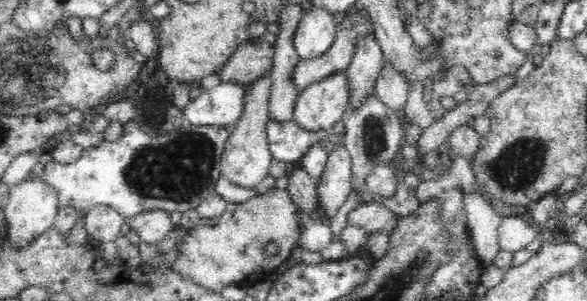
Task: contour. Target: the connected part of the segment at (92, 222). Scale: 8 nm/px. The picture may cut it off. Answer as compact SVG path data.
M94 206L85 215L85 229L92 240L114 242L121 236L127 222L123 215L110 206Z

